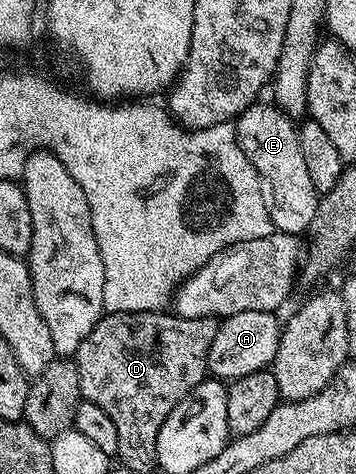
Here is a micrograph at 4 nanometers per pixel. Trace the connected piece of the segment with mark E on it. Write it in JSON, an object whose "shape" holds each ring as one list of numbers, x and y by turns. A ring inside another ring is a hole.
{"shape":[[255,101,247,111,238,116,238,144,240,149,244,149,248,161,258,171,263,184,268,188,274,230,282,231,285,235,301,236,309,232,312,217,316,217,320,192,316,185,312,185,312,177,304,162,304,153,300,153,295,120,286,115,281,108,269,102,262,102]]}

